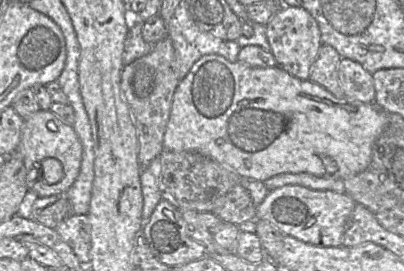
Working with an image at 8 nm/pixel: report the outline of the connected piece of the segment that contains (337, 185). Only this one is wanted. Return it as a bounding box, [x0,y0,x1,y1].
[264,173,344,193]

